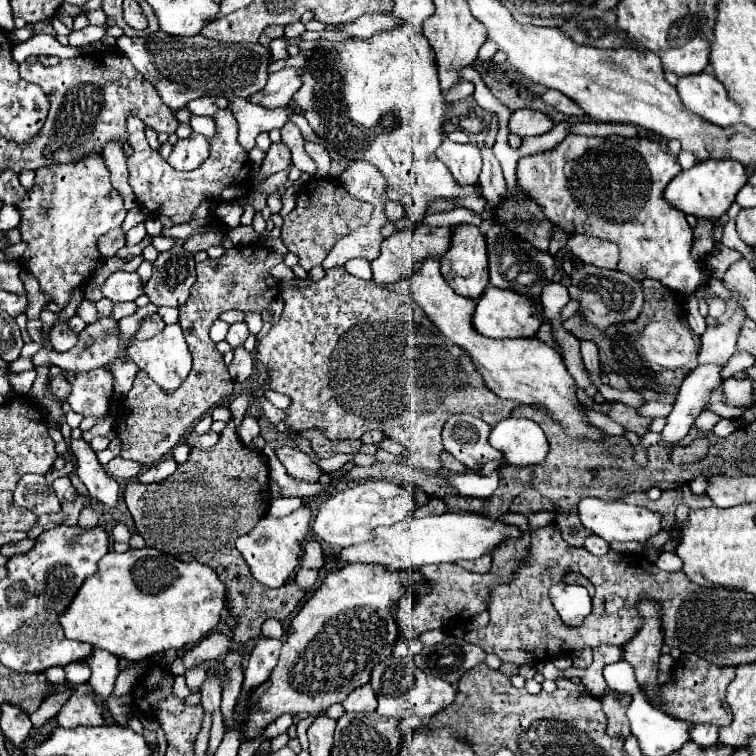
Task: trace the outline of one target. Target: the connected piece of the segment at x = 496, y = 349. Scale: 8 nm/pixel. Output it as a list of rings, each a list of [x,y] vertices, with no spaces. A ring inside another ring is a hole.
[[[441,257],[425,259],[421,269],[413,275],[413,289],[411,297],[415,303],[421,305],[425,315],[433,321],[433,325],[453,343],[457,343],[475,363],[477,373],[483,377],[485,385],[503,399],[515,399],[525,405],[545,405],[549,415],[557,419],[571,437],[585,437],[585,439],[601,439],[601,431],[591,427],[585,411],[579,407],[575,399],[575,381],[567,373],[563,359],[555,349],[539,341],[537,337],[517,337],[517,339],[489,339],[479,335],[471,325],[471,315],[475,301],[463,295],[457,295],[449,283],[443,279],[441,271]]]

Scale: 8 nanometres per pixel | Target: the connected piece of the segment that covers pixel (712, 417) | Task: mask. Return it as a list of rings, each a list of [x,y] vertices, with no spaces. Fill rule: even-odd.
[[[705,410],[696,418],[694,425],[701,431],[711,431],[720,419],[714,412]]]

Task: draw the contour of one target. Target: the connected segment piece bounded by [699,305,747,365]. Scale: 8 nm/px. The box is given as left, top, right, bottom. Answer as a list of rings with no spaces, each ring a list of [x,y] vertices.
[[[737,305],[735,313],[731,315],[729,321],[717,323],[715,327],[707,327],[707,331],[701,335],[699,363],[725,365],[727,359],[735,353],[735,343],[737,343],[745,317],[747,317],[745,309],[741,305]]]

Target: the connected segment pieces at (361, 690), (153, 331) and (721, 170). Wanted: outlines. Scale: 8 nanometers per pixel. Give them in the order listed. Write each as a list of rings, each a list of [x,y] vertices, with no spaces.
[[[369,685],[357,687],[355,691],[349,693],[349,697],[343,701],[343,707],[347,713],[363,713],[363,711],[375,711],[377,709],[377,699],[375,693]]]
[[[153,314],[141,323],[141,327],[139,327],[139,331],[135,335],[137,335],[137,339],[145,340],[155,336],[163,328],[164,325],[158,323],[158,314]]]
[[[711,161],[695,163],[689,171],[681,171],[665,189],[665,199],[675,209],[697,219],[719,219],[735,203],[735,195],[747,183],[747,171],[737,161]]]

